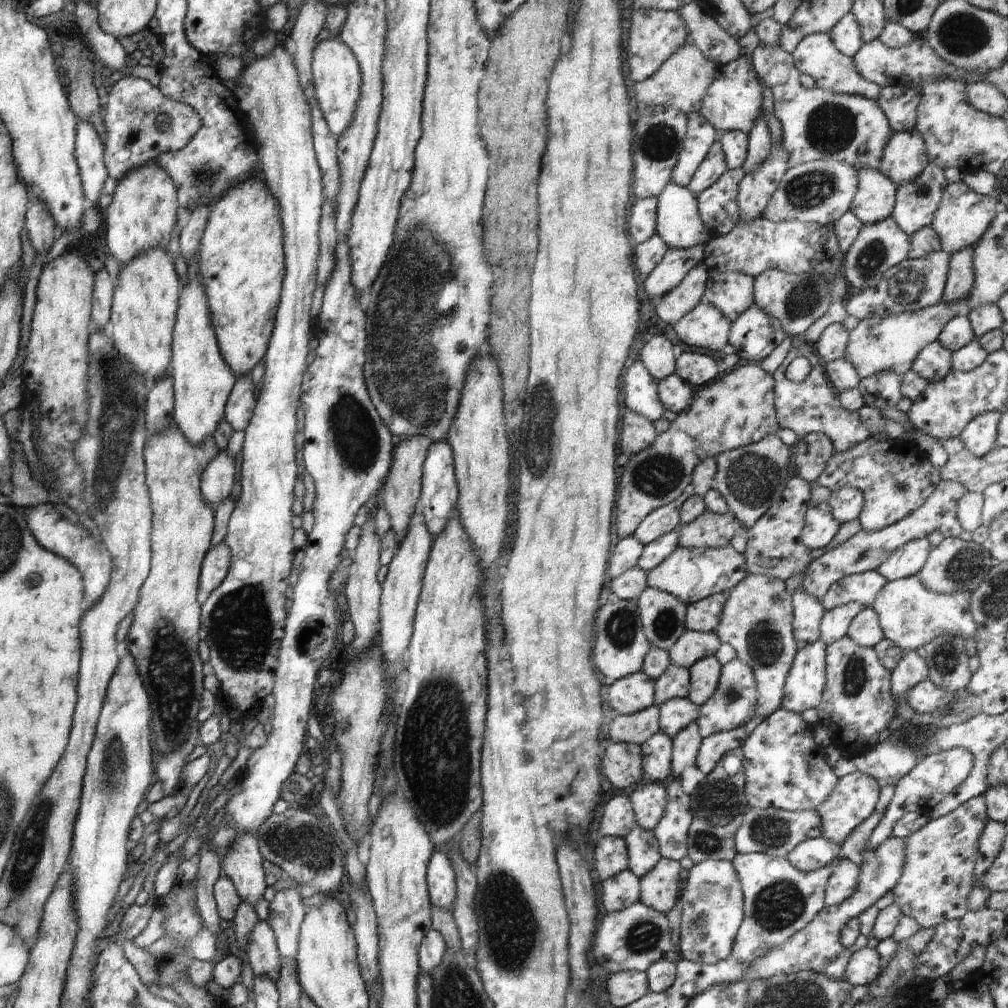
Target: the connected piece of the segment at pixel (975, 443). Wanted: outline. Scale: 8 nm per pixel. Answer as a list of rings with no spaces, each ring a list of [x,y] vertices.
[[[985,412],[976,416],[962,430],[959,439],[974,456],[983,457],[996,448],[998,422],[1001,412]]]

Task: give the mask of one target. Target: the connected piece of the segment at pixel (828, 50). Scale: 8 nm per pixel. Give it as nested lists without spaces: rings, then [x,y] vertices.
[[[829,33],[805,36],[792,50],[791,55],[792,60],[794,60],[794,68],[799,73],[812,76],[820,90],[830,90],[830,92],[836,92],[836,94],[850,94],[850,96],[862,96],[862,98],[877,102],[878,96],[880,96],[880,87],[873,82],[868,82],[866,78],[862,78],[858,74],[854,60],[844,56],[834,46]]]

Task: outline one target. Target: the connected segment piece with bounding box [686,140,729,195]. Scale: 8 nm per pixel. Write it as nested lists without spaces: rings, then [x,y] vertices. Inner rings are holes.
[[[716,140],[710,146],[706,158],[698,166],[698,170],[693,174],[686,188],[695,195],[700,194],[712,186],[728,169],[721,144],[719,140]]]

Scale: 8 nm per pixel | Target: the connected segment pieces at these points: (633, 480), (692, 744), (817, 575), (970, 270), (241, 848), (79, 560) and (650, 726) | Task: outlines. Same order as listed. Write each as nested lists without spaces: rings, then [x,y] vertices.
[[[741,362],[731,370],[721,373],[712,383],[697,388],[692,404],[677,414],[670,428],[658,435],[656,442],[634,454],[620,476],[618,500],[616,500],[616,534],[623,539],[633,535],[643,518],[652,510],[660,508],[684,493],[684,488],[692,482],[692,471],[706,457],[715,457],[722,452],[754,444],[764,436],[776,435],[780,426],[777,421],[774,404],[774,379],[766,373],[759,363]]]
[[[692,722],[673,738],[673,755],[671,758],[671,773],[680,779],[688,767],[695,766],[695,760],[703,738],[698,730],[698,724]]]
[[[941,480],[936,490],[926,499],[926,502],[906,518],[874,532],[861,528],[852,538],[840,546],[836,546],[817,559],[813,559],[812,564],[805,570],[804,578],[796,591],[806,592],[806,594],[811,594],[821,601],[834,582],[848,575],[875,571],[880,564],[890,558],[895,550],[907,542],[926,538],[936,530],[940,530],[945,537],[959,537],[964,530],[956,517],[958,500],[967,492],[968,490],[962,484],[958,484],[954,480]]]
[[[968,246],[960,252],[951,254],[950,266],[944,288],[943,296],[940,302],[952,304],[958,300],[964,300],[974,284],[974,247]]]
[[[250,832],[238,834],[221,861],[223,873],[236,887],[241,900],[250,906],[258,904],[267,887],[264,861],[258,848],[258,840]]]
[[[53,504],[30,506],[30,508],[22,510],[22,512],[25,513],[26,522],[36,542],[38,542],[44,550],[49,550],[58,556],[66,558],[66,560],[68,560],[72,566],[76,566],[76,570],[82,574],[86,609],[92,608],[92,606],[100,600],[100,596],[104,594],[104,590],[106,590],[106,586],[108,586],[108,582],[110,582],[112,559],[105,545],[95,539],[90,546],[82,545],[82,540],[85,536],[90,535],[90,531],[83,525],[76,526],[76,524],[68,522],[68,520],[54,508]]]
[[[652,705],[631,715],[616,714],[608,730],[614,742],[644,744],[660,731],[659,706]]]

